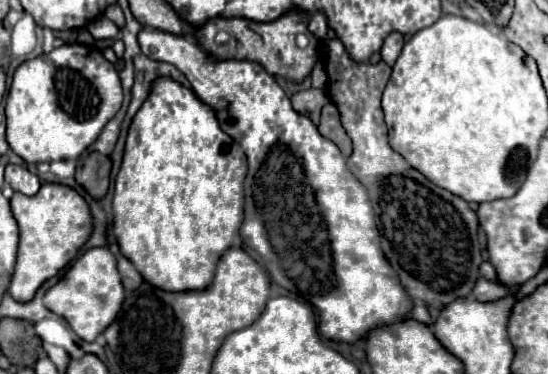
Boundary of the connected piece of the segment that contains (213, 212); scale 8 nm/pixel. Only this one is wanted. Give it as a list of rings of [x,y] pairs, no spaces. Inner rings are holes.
[[[159,78],[153,82],[151,96],[145,100],[141,110],[135,114],[129,134],[127,134],[127,144],[125,144],[125,156],[121,170],[115,180],[115,196],[113,196],[113,234],[117,238],[117,244],[121,248],[121,254],[133,262],[137,272],[141,272],[143,280],[153,284],[155,288],[165,288],[165,292],[189,292],[197,288],[209,288],[213,280],[213,272],[217,266],[217,260],[227,252],[233,244],[235,234],[241,228],[243,222],[243,180],[247,174],[247,158],[239,150],[239,144],[233,144],[233,140],[221,130],[221,124],[215,116],[215,110],[201,102],[189,88],[181,86],[179,82],[171,78]]]

